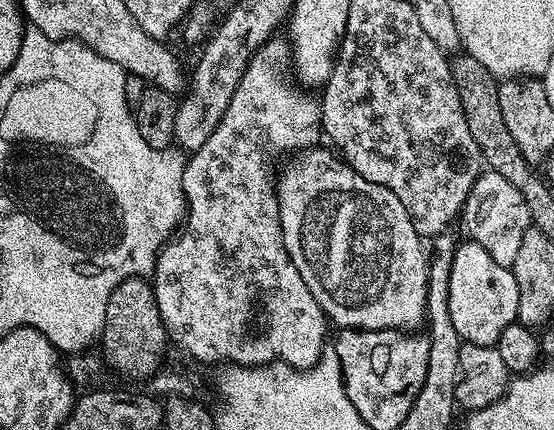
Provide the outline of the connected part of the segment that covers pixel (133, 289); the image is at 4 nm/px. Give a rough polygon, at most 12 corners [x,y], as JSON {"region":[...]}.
{"region":[[148,277],[106,303],[105,359],[128,377],[165,364],[170,342]]}

